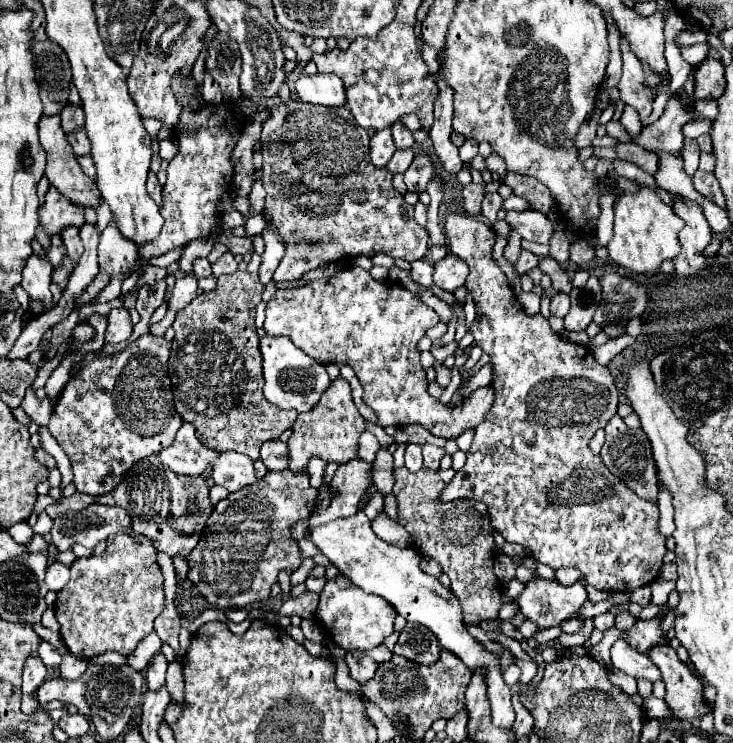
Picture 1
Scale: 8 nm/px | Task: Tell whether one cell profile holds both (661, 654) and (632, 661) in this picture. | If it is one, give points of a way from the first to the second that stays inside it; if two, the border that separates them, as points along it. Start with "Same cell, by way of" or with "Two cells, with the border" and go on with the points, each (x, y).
Two cells, with the border (647, 654), (647, 656), (658, 666), (658, 669), (660, 669), (661, 679)

